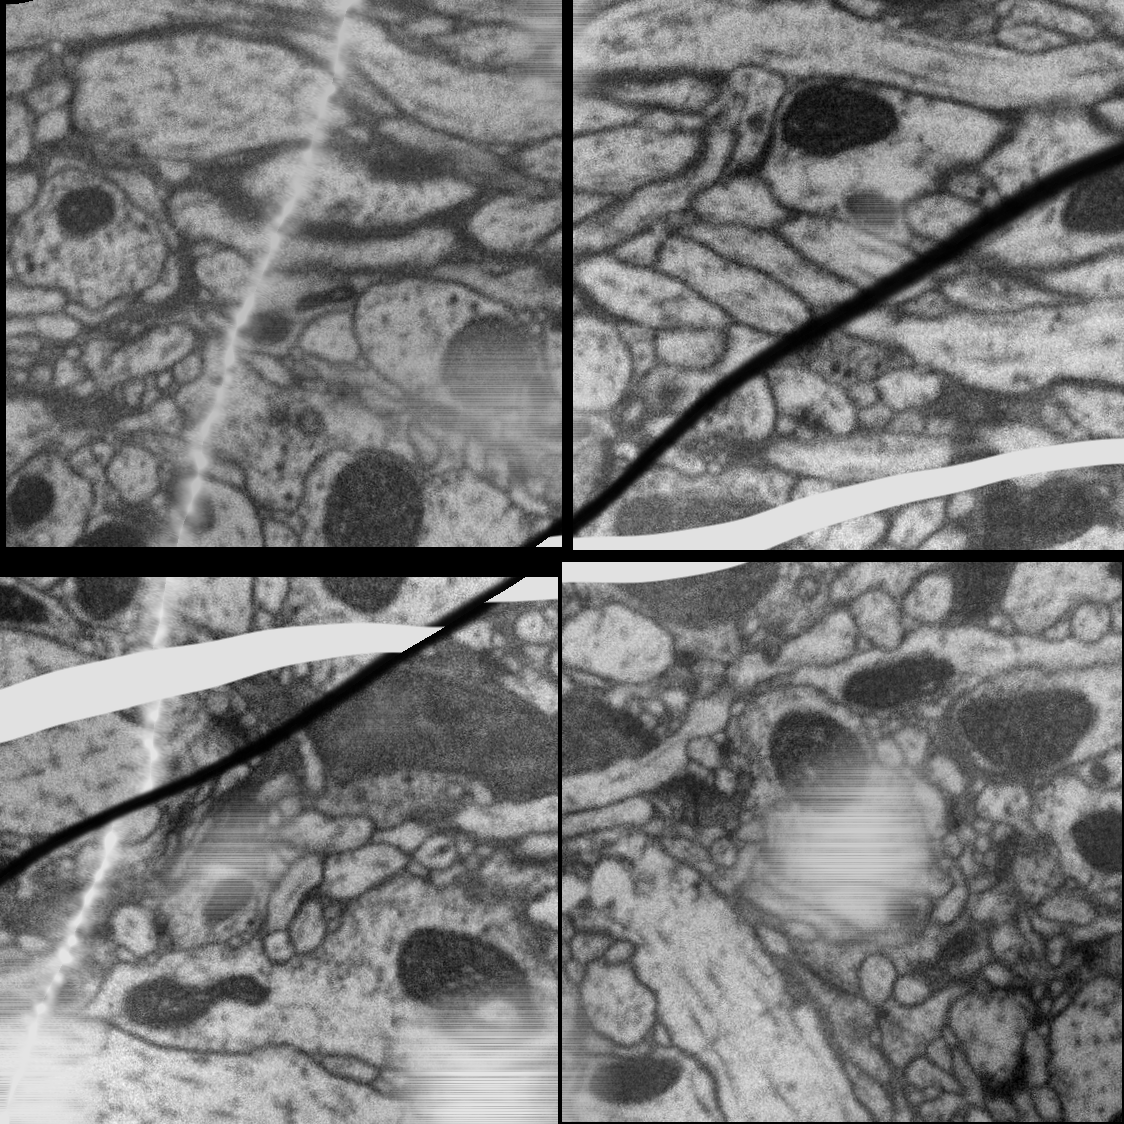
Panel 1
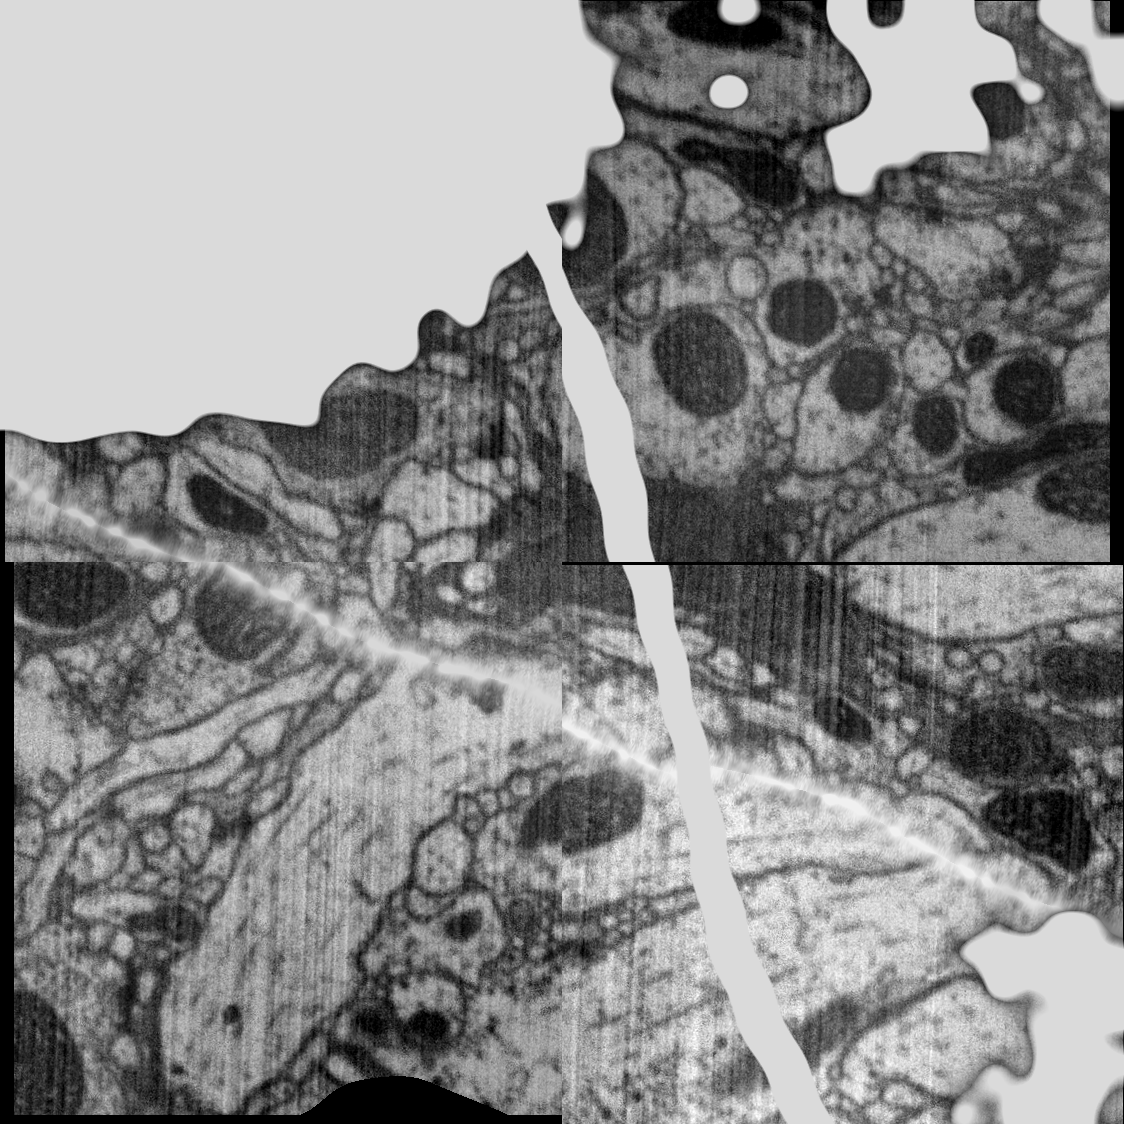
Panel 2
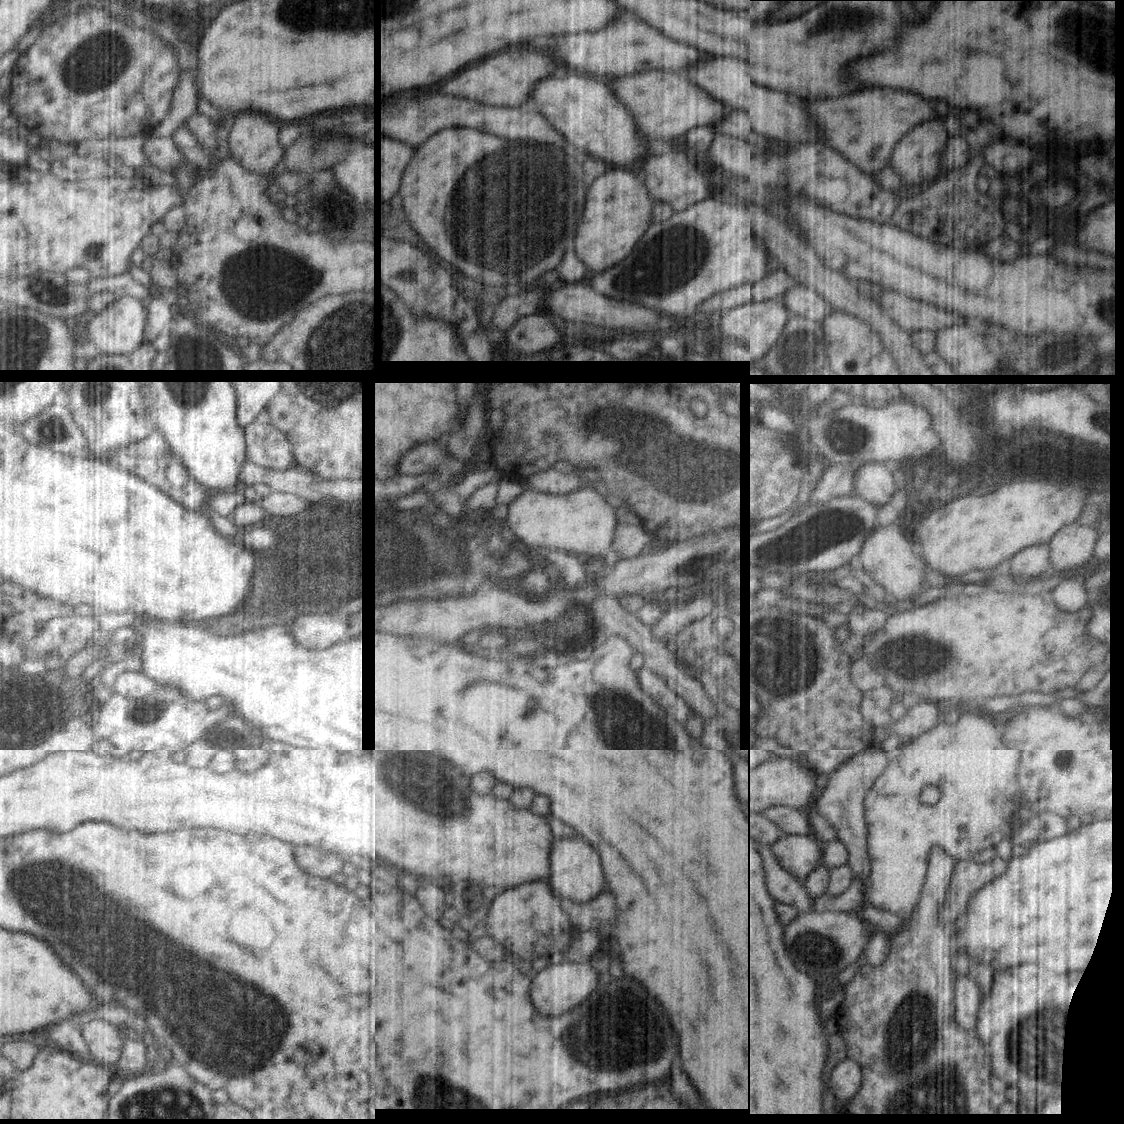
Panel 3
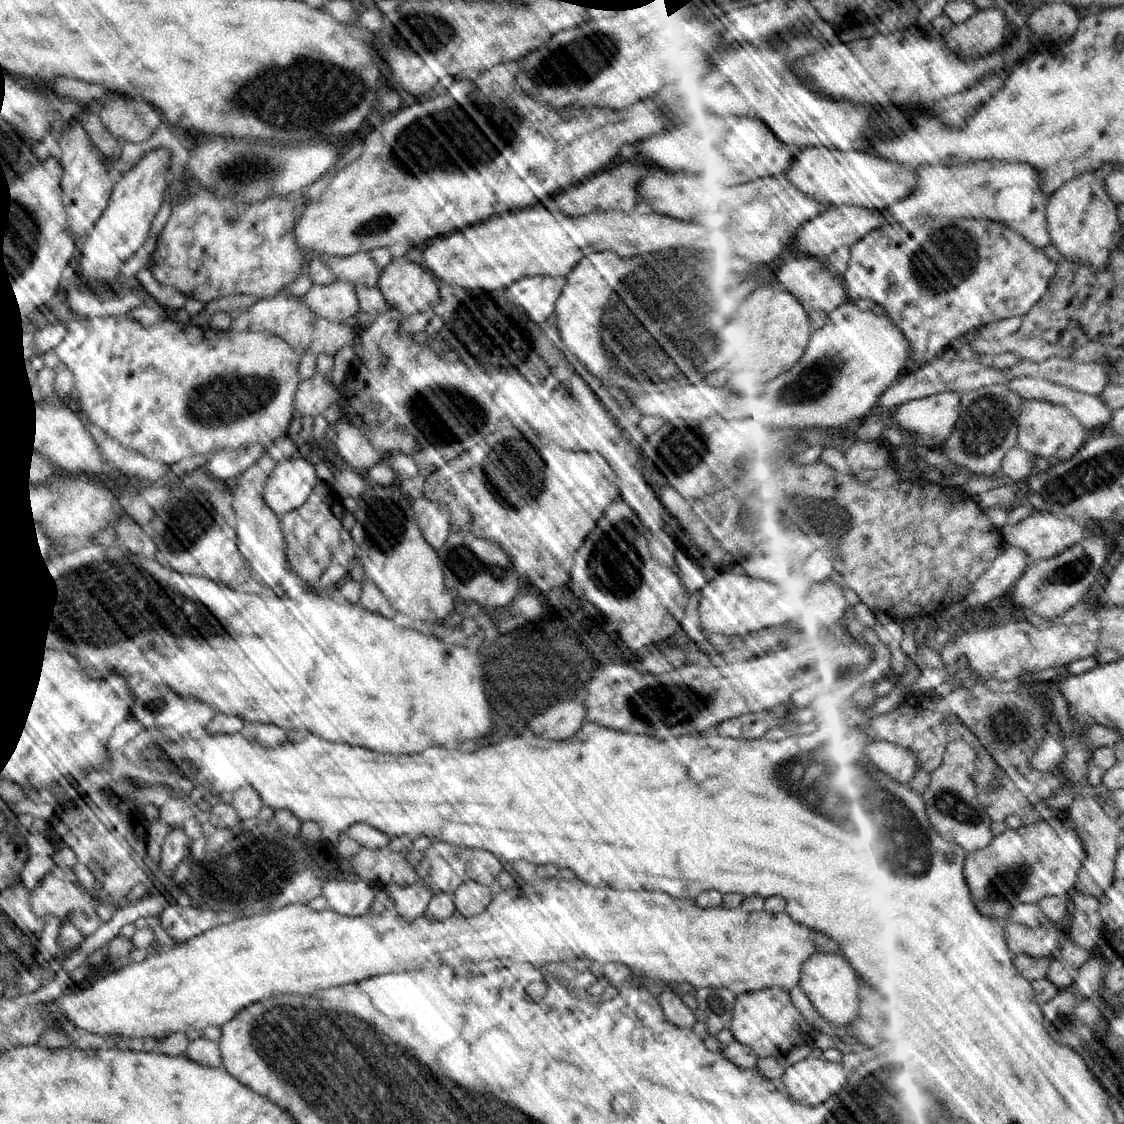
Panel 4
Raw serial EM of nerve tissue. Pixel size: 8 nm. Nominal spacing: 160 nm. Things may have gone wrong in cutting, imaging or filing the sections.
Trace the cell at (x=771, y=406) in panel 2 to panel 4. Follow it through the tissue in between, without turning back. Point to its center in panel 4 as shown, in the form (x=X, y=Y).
(x=432, y=518)

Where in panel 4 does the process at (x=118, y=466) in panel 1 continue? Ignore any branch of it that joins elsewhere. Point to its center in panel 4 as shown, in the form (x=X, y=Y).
(x=292, y=480)

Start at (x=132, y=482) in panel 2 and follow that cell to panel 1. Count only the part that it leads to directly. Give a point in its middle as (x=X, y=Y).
(x=876, y=616)

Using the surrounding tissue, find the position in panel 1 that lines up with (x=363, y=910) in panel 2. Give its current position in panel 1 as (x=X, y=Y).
(x=715, y=1069)

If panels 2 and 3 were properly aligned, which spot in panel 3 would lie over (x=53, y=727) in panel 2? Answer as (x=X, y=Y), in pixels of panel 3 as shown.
(x=947, y=772)

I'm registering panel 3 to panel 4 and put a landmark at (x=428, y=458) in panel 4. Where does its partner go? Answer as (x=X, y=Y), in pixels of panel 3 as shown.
(x=256, y=325)

